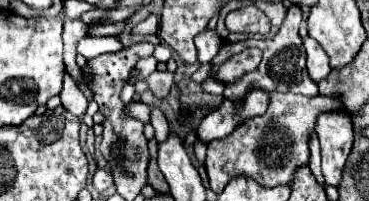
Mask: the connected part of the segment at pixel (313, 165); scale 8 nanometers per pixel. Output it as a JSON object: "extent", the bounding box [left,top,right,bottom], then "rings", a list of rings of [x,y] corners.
{"extent":[309,135,325,185],"rings":[[[313,135],[311,139],[313,139],[313,141],[311,141],[311,161],[309,161],[309,169],[311,169],[311,173],[315,175],[317,183],[319,183],[319,185],[325,185],[325,183],[323,183],[323,175],[321,175],[321,157],[319,157],[319,139],[317,139],[317,135]]]}

